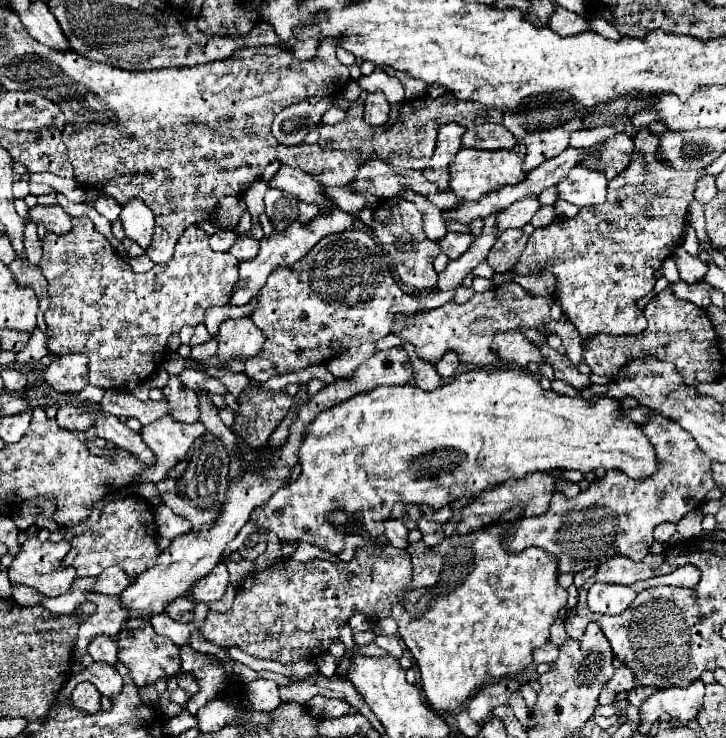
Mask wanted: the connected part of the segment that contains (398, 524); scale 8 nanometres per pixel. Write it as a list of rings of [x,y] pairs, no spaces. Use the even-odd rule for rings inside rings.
[[[386,519],[384,521],[384,527],[386,527],[386,539],[392,547],[398,547],[398,549],[406,549],[408,547],[408,529],[404,527],[404,523],[400,519]]]

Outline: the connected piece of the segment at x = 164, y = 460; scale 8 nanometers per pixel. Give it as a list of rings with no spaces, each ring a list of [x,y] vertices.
[[[164,415],[156,419],[150,425],[144,425],[140,435],[144,443],[154,451],[158,457],[158,465],[154,469],[142,469],[136,477],[132,487],[138,487],[140,483],[158,483],[166,473],[182,461],[182,457],[188,453],[190,445],[206,433],[206,427],[202,423],[178,423],[170,415]]]

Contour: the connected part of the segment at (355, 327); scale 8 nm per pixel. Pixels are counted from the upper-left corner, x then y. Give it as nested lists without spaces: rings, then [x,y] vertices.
[[[362,229],[342,231],[342,233],[336,233],[336,235],[324,237],[314,249],[310,249],[310,253],[308,253],[306,257],[302,257],[302,261],[298,261],[296,265],[286,267],[286,269],[276,269],[276,271],[270,275],[270,281],[266,283],[266,287],[262,289],[262,293],[258,295],[258,307],[252,311],[252,319],[254,319],[254,323],[258,325],[258,329],[262,329],[266,341],[264,341],[262,351],[260,351],[256,357],[252,357],[252,359],[246,361],[246,371],[244,371],[244,373],[246,373],[248,377],[252,377],[252,379],[264,383],[264,381],[268,381],[270,377],[276,377],[276,375],[282,375],[282,373],[302,371],[302,369],[312,367],[312,365],[322,365],[322,363],[330,361],[330,357],[334,357],[334,355],[340,353],[340,351],[346,351],[346,349],[350,349],[350,347],[358,347],[358,345],[362,345],[362,343],[376,343],[378,339],[382,339],[384,335],[388,335],[390,329],[392,329],[392,319],[394,319],[394,315],[398,315],[398,313],[410,315],[410,313],[418,313],[420,309],[422,309],[422,311],[435,309],[451,301],[454,295],[455,292],[431,292],[425,297],[420,298],[402,291],[400,285],[398,285],[398,281],[396,281],[396,275],[394,275],[394,265],[390,265],[390,255],[384,253],[384,249],[378,245],[378,241],[376,241],[372,235],[368,235],[366,231],[362,231]]]

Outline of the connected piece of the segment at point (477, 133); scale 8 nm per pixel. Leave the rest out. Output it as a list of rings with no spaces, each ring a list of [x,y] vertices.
[[[484,123],[484,125],[474,125],[466,131],[464,139],[462,139],[464,147],[472,147],[472,149],[514,149],[516,145],[516,137],[500,123]]]

